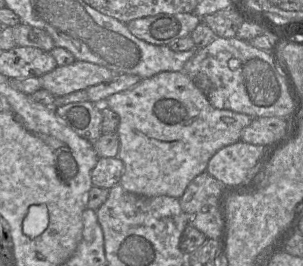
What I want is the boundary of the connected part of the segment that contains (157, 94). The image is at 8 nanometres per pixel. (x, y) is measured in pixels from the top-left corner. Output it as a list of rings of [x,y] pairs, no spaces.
[[[182,71],[160,72],[142,79],[131,89],[109,96],[103,102],[93,103],[98,109],[106,103],[119,116],[117,157],[124,164],[120,185],[131,193],[146,197],[169,196],[180,199],[188,184],[206,171],[211,157],[221,148],[240,141],[243,129],[253,121],[249,115],[213,107],[205,94]]]

